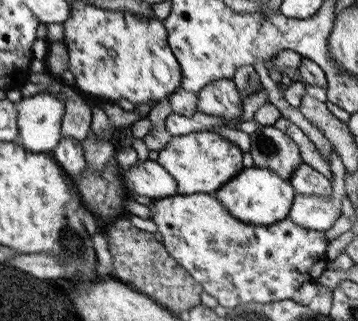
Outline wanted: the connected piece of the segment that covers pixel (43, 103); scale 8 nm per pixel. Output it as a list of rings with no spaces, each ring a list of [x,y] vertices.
[[[29,90],[18,103],[20,133],[16,143],[27,151],[50,155],[60,142],[65,104],[50,92]]]

